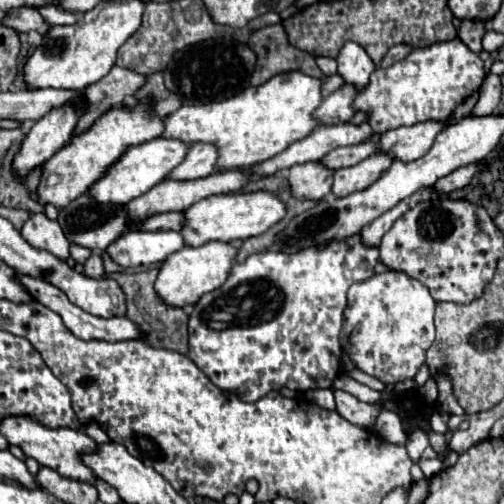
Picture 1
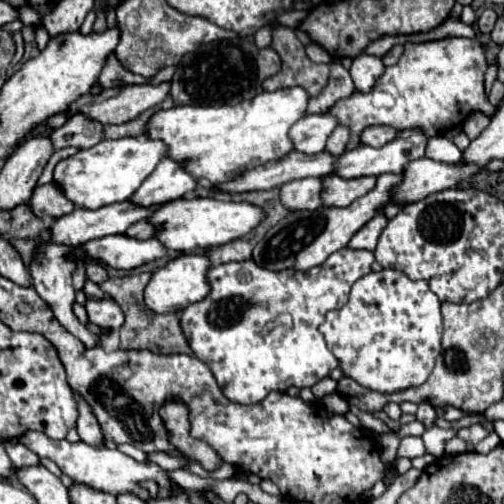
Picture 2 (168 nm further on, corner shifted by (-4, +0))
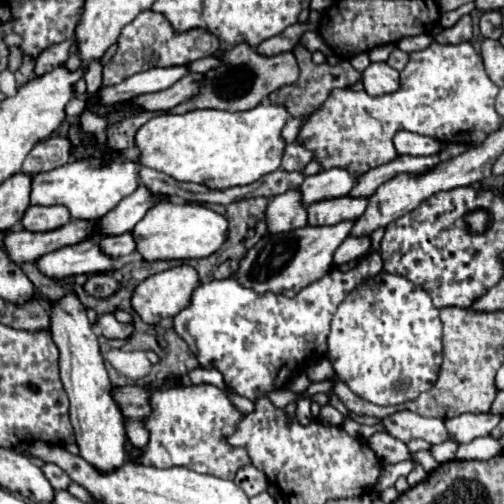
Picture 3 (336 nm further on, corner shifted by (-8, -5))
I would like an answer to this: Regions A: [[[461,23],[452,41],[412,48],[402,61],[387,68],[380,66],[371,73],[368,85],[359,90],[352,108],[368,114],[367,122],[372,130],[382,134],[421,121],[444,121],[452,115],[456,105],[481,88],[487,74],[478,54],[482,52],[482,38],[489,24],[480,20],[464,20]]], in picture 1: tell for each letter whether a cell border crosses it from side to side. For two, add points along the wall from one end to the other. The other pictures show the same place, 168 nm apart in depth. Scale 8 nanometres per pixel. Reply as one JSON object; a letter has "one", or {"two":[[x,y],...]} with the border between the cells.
{"A":{"two":[[457,35],[467,46],[477,54]]}}

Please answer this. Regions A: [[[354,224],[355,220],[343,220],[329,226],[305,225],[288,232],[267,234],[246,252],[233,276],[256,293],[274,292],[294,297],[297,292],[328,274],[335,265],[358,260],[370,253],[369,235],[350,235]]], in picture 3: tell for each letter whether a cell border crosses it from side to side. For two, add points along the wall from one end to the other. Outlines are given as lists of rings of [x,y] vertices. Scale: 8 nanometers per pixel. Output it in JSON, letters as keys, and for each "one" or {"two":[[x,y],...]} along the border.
{"A":{"two":[[349,234],[334,252],[332,260],[334,265]]}}

